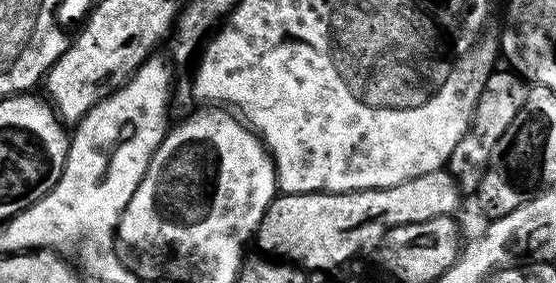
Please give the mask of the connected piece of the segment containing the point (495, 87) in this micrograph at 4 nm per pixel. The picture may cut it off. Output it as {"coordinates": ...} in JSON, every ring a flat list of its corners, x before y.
{"coordinates":[[511,69,499,70,492,70,487,78,475,112,471,114,471,124,467,126,467,132,463,134,461,141,457,141,457,149,453,149,445,164,446,170,450,171,463,193,478,192,482,188,484,177,492,170,491,158,494,155,496,158,501,144,506,140,509,125,513,125,513,117,517,117,521,105,525,105,529,87,524,78]]}

